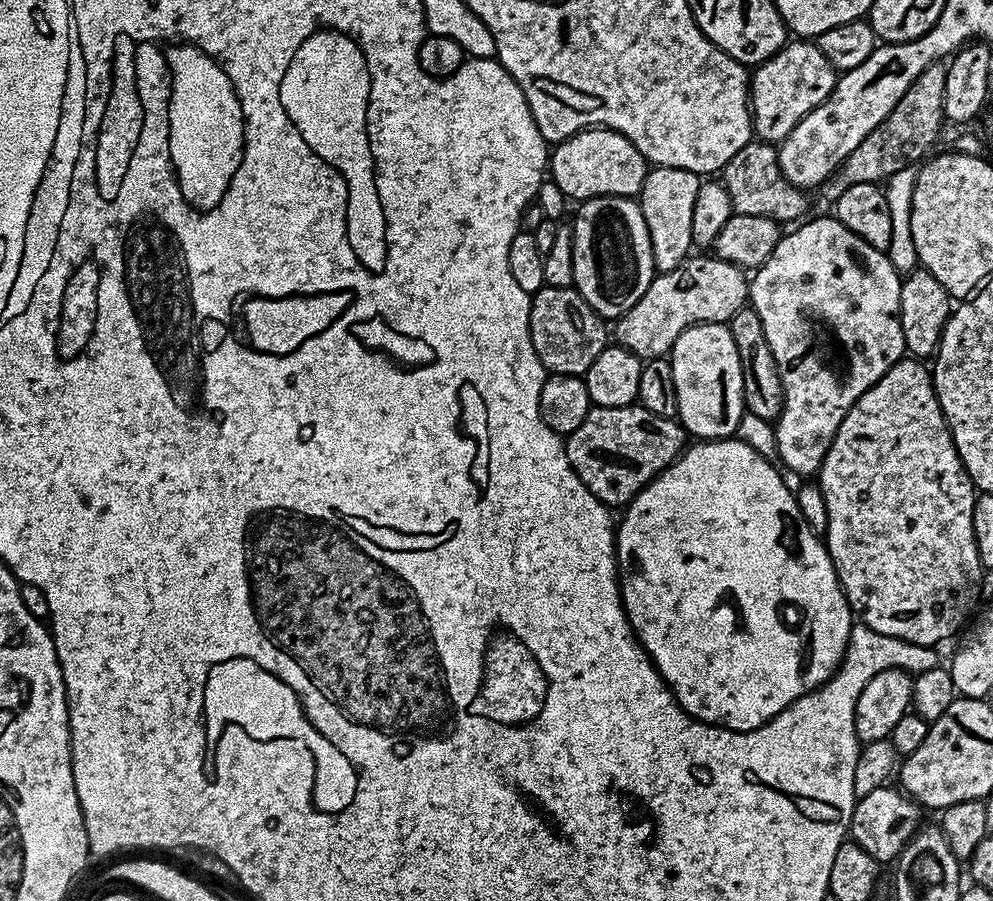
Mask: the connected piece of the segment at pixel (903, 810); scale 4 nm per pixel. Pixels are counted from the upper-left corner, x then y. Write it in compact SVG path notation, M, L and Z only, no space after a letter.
M885 786L859 797L852 811L850 838L881 866L891 865L921 827L921 805L896 786Z

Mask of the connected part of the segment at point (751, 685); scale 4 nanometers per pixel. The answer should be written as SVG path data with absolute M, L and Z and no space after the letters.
M735 438L729 439L705 439L703 442L693 443L694 446L685 447L683 453L676 457L671 465L660 475L646 485L646 487L638 493L638 495L627 504L623 509L624 517L619 517L616 533L616 571L620 582L620 601L624 603L624 612L628 616L628 621L639 640L641 648L648 653L656 669L660 671L660 677L668 684L668 689L675 694L678 703L684 707L689 714L696 720L700 720L703 724L714 724L718 728L729 728L735 732L749 732L755 728L760 728L778 715L782 710L786 710L795 700L802 698L808 692L814 691L825 684L839 668L840 663L844 660L844 651L848 645L848 639L852 633L852 625L854 623L854 613L852 607L848 605L848 599L844 596L844 591L840 585L840 579L836 576L836 571L832 565L832 559L828 553L825 541L821 539L817 533L810 530L810 526L806 526L806 522L802 518L802 514L798 510L798 502L796 501L793 489L788 489L786 481L780 477L781 469L767 456L759 456L754 450L750 450L750 446L746 446Z

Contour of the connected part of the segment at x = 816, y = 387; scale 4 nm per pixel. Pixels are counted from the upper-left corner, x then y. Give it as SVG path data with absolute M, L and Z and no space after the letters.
M827 215L809 221L809 224L796 226L801 228L793 232L785 231L770 258L755 269L750 280L750 307L762 322L784 387L784 405L774 421L776 456L785 469L788 467L804 476L800 478L812 478L819 473L826 450L830 450L830 442L850 406L854 406L890 366L906 356L900 321L901 273L896 272L881 249L858 238L841 220Z

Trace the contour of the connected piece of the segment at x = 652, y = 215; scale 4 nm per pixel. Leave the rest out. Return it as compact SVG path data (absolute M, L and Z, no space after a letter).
M649 167L638 193L642 218L646 218L646 230L650 234L650 246L657 273L674 270L688 259L693 251L690 225L694 219L694 198L698 198L702 180L697 173L685 168Z

